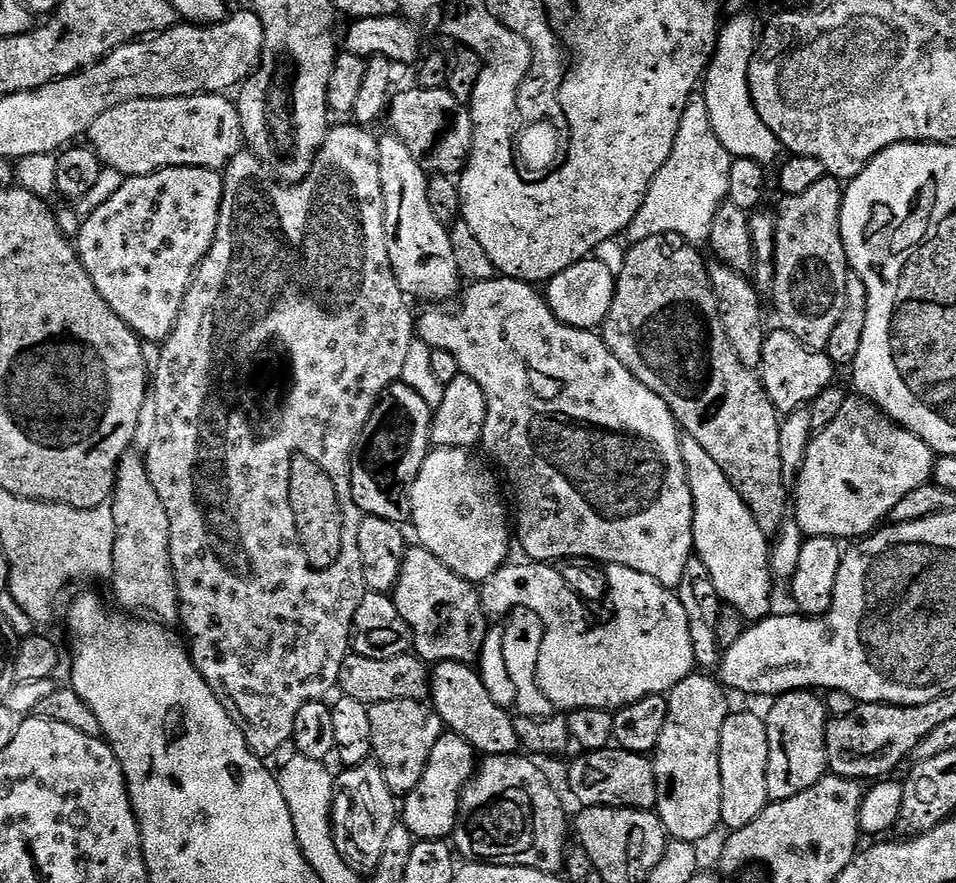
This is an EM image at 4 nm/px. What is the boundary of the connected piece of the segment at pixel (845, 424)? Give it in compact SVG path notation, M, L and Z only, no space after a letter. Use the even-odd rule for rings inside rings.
M849 398L846 402L846 406L842 406L842 414L838 414L838 418L834 418L834 422L830 422L830 426L826 426L820 432L815 433L812 437L812 441L808 443L804 465L802 465L799 472L797 472L794 477L795 522L801 532L804 533L805 537L830 536L841 542L852 542L857 538L863 538L877 531L877 529L891 517L894 506L898 506L900 499L906 498L906 494L910 494L910 490L918 490L918 486L927 484L932 480L933 467L933 450L930 446L926 446L926 442L922 442L922 438L910 434L910 430L906 430L900 424L895 424L895 422L892 421L878 405L872 403L872 401L863 398Z

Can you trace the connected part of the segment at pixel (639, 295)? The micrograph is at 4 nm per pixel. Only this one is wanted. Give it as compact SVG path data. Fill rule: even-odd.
M658 234L654 238L646 238L646 242L631 245L627 250L629 252L624 256L624 265L616 272L616 289L614 302L610 302L610 314L606 314L602 325L604 344L612 351L614 358L618 358L618 362L622 362L622 366L626 366L626 370L630 370L630 374L634 374L634 378L642 382L642 386L654 390L654 394L658 394L658 398L666 402L666 406L681 429L687 435L692 436L694 442L698 442L698 446L702 446L702 450L706 450L706 454L710 454L710 458L718 462L718 466L722 466L722 474L730 478L734 490L738 490L742 502L746 502L750 514L754 514L754 522L758 522L758 530L762 530L769 538L775 537L783 529L784 521L790 516L790 480L784 475L782 446L778 446L782 420L775 406L770 402L759 375L753 369L742 366L738 354L734 354L734 346L730 346L730 338L726 338L726 330L718 314L716 296L712 293L712 283L708 277L708 264L700 257L701 249L691 244L689 240L683 240L678 234Z

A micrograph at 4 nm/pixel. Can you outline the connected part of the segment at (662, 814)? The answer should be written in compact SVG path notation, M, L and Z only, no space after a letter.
M693 674L678 682L667 693L668 713L662 738L654 753L652 765L658 782L658 798L654 809L665 833L671 839L699 845L715 828L721 827L722 766L720 743L722 722L730 714L728 696L719 679L708 674Z

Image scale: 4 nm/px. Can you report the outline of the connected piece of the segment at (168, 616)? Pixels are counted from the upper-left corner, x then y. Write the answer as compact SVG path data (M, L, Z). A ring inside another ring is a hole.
M130 450L120 459L110 503L116 531L110 583L119 607L125 613L143 614L165 626L175 625L180 618L180 599L170 562L170 518L166 518L166 506L162 506L154 482L150 482L141 453Z

